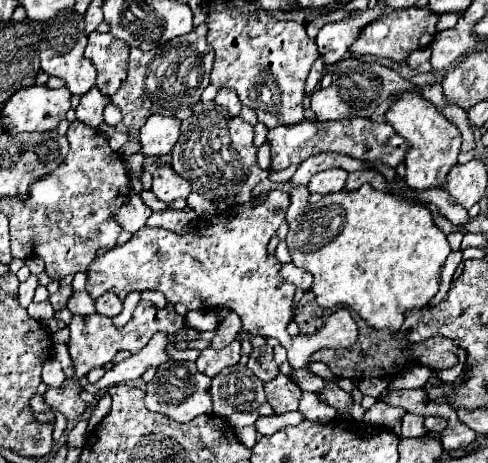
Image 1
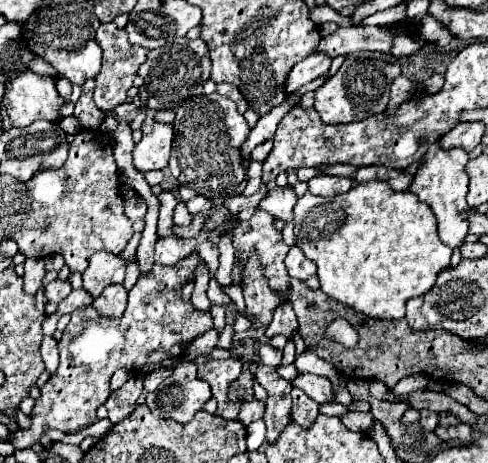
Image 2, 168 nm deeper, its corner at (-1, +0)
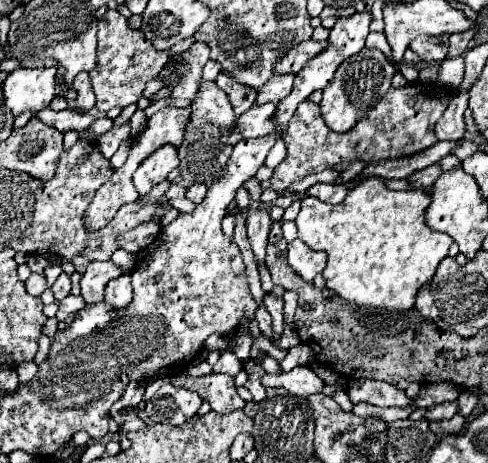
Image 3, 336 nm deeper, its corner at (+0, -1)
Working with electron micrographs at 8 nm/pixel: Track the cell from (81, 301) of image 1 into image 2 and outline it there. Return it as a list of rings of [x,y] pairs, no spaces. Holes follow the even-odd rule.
[[[83,288],[73,290],[73,292],[71,292],[71,294],[57,306],[57,314],[59,314],[59,316],[63,316],[63,314],[71,314],[71,312],[77,310],[77,308],[91,306],[91,302],[93,302],[93,296],[91,296],[87,290],[83,290]]]

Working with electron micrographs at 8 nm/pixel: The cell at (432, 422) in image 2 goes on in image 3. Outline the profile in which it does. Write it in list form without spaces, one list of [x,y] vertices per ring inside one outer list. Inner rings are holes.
[[[452,401],[452,403],[442,403],[442,405],[436,405],[436,407],[428,409],[424,413],[424,419],[426,421],[440,421],[440,419],[454,417],[456,413],[458,413],[458,405],[456,405],[456,401]]]

